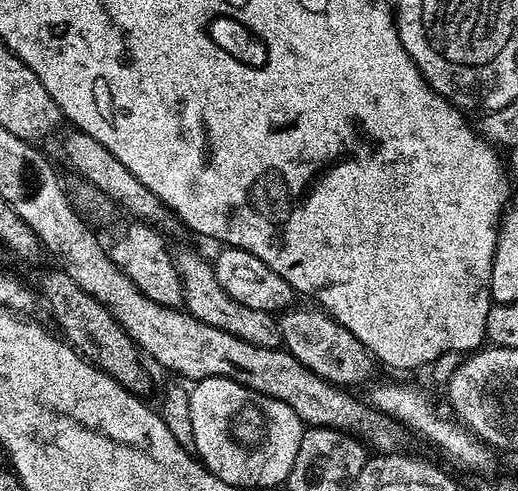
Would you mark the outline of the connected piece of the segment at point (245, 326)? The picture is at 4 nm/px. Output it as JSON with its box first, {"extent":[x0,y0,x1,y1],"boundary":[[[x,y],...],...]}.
{"extent":[174,252,282,348],"boundary":[[[182,252],[174,256],[174,265],[178,277],[182,279],[182,299],[185,311],[208,326],[216,326],[244,342],[259,344],[261,348],[277,348],[282,344],[282,329],[279,321],[264,310],[252,310],[252,306],[244,306],[236,302],[220,286],[214,277],[214,265],[209,259],[205,260],[198,252]]]}

